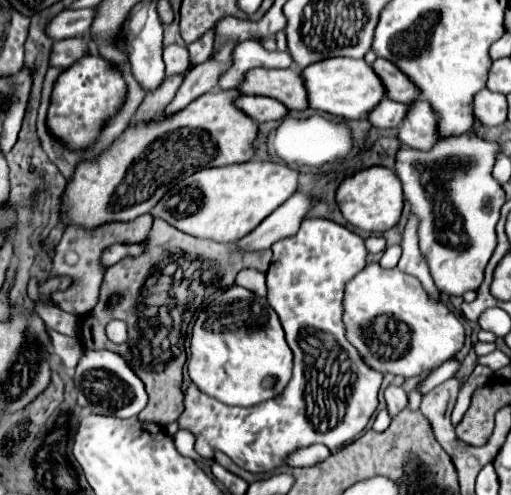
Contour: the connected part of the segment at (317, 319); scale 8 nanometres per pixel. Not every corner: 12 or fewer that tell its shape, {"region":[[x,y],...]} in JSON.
{"region":[[306,218],[272,246],[284,394],[226,406],[194,384],[178,424],[252,474],[354,440],[382,374],[344,338],[364,238]]}

